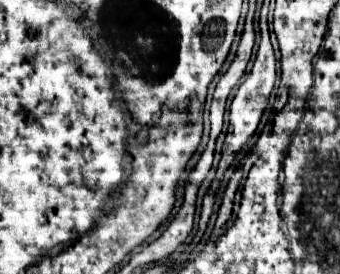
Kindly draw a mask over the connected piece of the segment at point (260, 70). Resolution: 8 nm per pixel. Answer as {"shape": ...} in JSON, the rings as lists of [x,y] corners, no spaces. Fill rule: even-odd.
{"shape":[[[262,37],[260,39],[260,47],[258,47],[258,55],[256,55],[256,61],[254,61],[254,67],[248,73],[248,77],[244,77],[244,81],[238,87],[236,97],[232,99],[232,105],[230,105],[230,127],[228,127],[228,137],[224,141],[224,147],[222,147],[222,161],[220,161],[220,167],[218,167],[214,185],[220,183],[224,171],[232,165],[232,161],[242,151],[242,147],[254,137],[256,127],[260,123],[260,117],[262,117],[262,113],[264,113],[264,109],[268,105],[268,97],[270,97],[270,91],[274,87],[274,77],[276,77],[276,67],[274,67],[272,43],[270,43],[268,37]]]}

